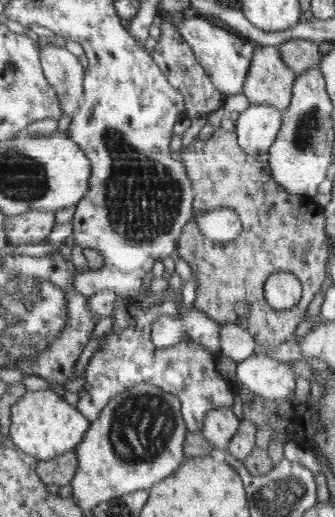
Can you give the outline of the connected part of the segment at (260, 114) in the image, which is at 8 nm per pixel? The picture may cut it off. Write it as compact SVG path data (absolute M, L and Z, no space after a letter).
M250 104L238 115L237 141L256 160L269 162L271 146L283 123L284 113L271 105Z

